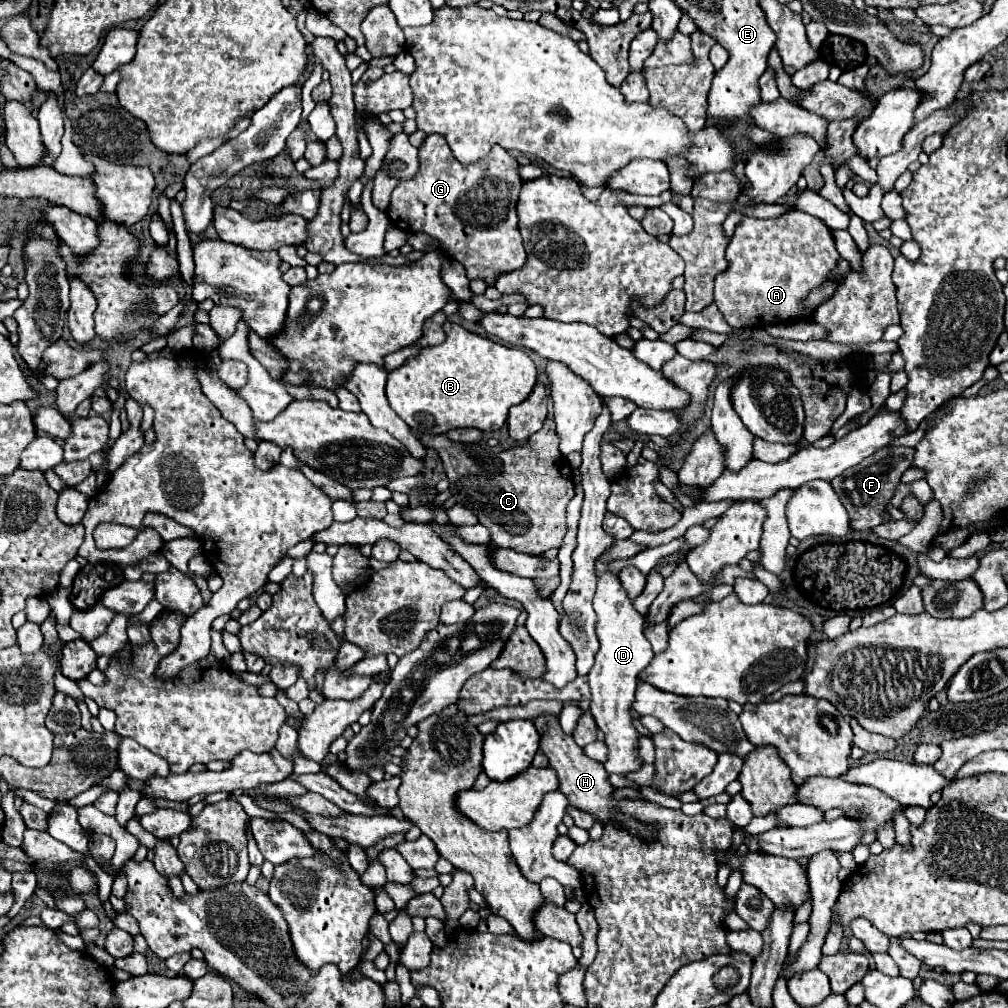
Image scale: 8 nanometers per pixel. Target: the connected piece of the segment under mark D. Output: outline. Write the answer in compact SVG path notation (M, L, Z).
M604 572L598 576L598 590L594 596L594 610L596 610L596 636L600 642L600 650L596 654L596 662L588 672L590 690L592 690L592 704L590 712L598 724L598 728L604 732L604 742L610 748L608 760L604 762L604 768L608 774L626 774L636 768L640 768L642 760L636 754L636 740L638 730L632 724L630 706L634 702L634 690L638 682L638 674L650 664L654 658L650 642L646 640L642 632L644 618L636 612L632 606L632 600L622 592L618 584L618 576Z

